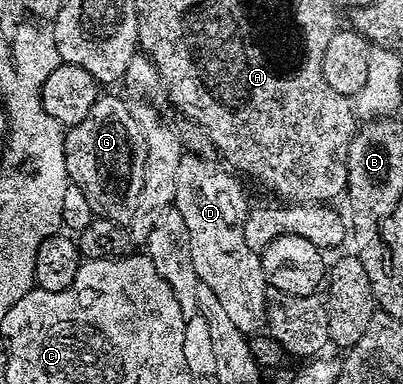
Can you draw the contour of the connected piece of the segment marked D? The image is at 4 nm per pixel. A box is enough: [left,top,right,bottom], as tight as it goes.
[174,153,266,336]

